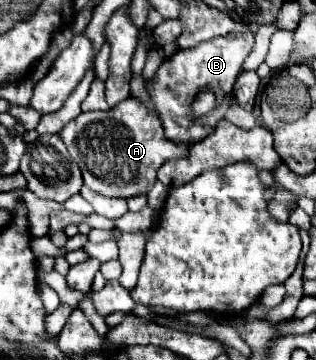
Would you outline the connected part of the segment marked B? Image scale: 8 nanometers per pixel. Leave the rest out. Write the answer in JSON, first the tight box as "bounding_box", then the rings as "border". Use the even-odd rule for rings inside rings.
{"bounding_box":[146,33,254,145],"border":[[[236,33],[236,35],[226,35],[226,37],[212,39],[212,41],[204,41],[202,45],[196,45],[192,49],[180,49],[176,55],[172,55],[172,59],[164,59],[164,63],[160,65],[160,69],[156,71],[156,75],[152,77],[152,81],[146,87],[154,99],[158,115],[162,119],[164,135],[172,143],[190,143],[192,145],[216,129],[218,121],[224,119],[224,113],[228,111],[228,107],[232,103],[232,97],[230,97],[232,87],[236,83],[238,73],[242,71],[244,59],[252,51],[252,45],[254,45],[252,33],[248,33],[248,35]],[[198,87],[210,87],[210,91],[226,91],[226,97],[220,99],[218,107],[210,115],[206,115],[206,119],[202,119],[202,123],[192,123],[188,105],[190,105],[190,99],[194,99],[194,91],[198,91]]]}

